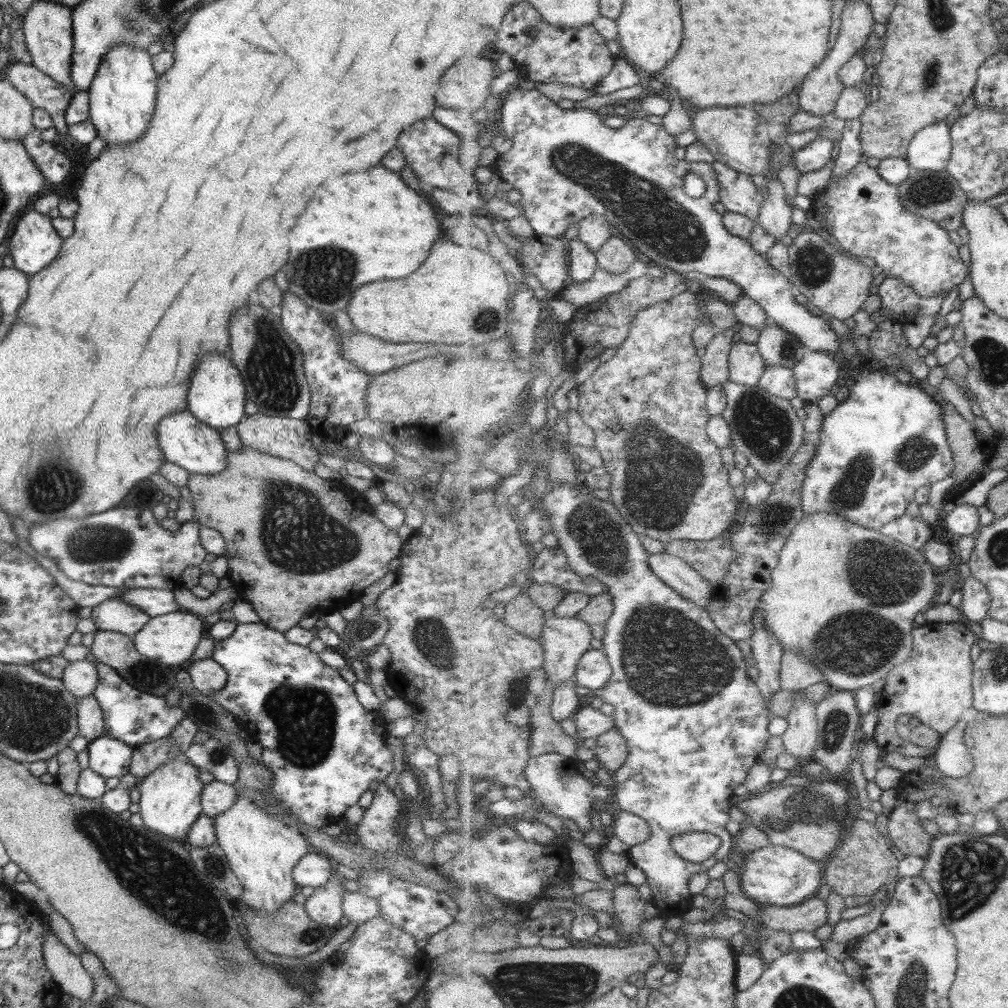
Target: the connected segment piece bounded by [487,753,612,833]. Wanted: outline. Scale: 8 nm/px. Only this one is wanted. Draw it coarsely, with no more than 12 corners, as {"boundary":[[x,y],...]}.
{"boundary":[[558,753],[533,757],[531,794],[487,800],[496,821],[543,807],[583,833],[611,783],[593,784],[577,761]]}

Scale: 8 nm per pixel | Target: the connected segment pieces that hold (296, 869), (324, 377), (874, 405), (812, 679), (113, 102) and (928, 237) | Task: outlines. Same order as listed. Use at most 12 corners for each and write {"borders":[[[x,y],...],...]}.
{"borders":[[[305,853],[293,866],[298,887],[323,886],[334,873],[333,862]],[[282,292],[280,324],[310,390],[304,421],[341,441],[366,418],[370,375],[342,359],[330,319]],[[850,371],[804,514],[882,531],[951,476],[942,401]],[[785,651],[782,688],[801,691],[826,678],[805,655]],[[143,49],[103,55],[86,93],[106,147],[133,142],[154,113]],[[863,160],[810,209],[923,298],[970,275],[948,229]]]}

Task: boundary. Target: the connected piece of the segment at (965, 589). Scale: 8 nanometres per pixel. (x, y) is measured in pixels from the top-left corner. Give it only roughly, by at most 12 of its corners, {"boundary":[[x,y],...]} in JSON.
{"boundary":[[970,575],[961,582],[965,620],[989,617],[992,596]]}

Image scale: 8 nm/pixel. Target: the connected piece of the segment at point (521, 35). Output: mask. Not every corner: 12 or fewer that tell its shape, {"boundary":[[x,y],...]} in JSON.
{"boundary":[[509,10],[495,50],[520,78],[595,90],[616,58],[593,24]]}

